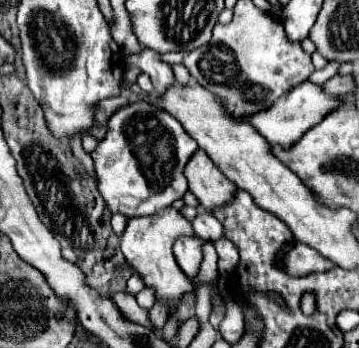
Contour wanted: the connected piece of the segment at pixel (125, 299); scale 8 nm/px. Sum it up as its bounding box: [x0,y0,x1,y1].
[112,292,150,328]

